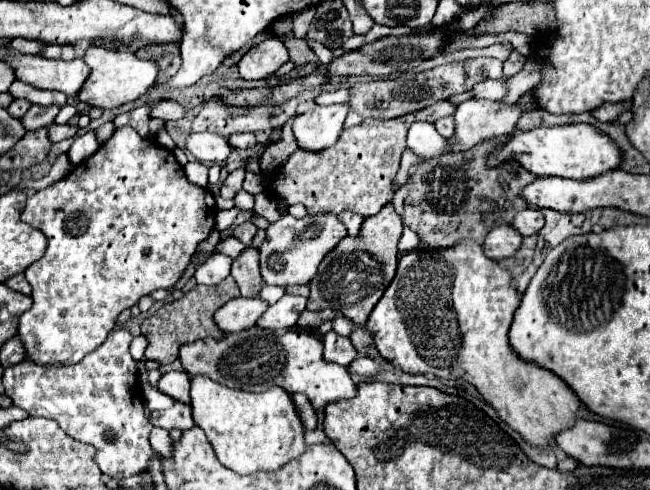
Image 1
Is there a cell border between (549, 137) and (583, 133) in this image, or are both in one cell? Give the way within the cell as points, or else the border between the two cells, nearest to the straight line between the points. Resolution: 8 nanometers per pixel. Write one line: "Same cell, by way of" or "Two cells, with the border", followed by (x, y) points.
Same cell, by way of (578, 138)

